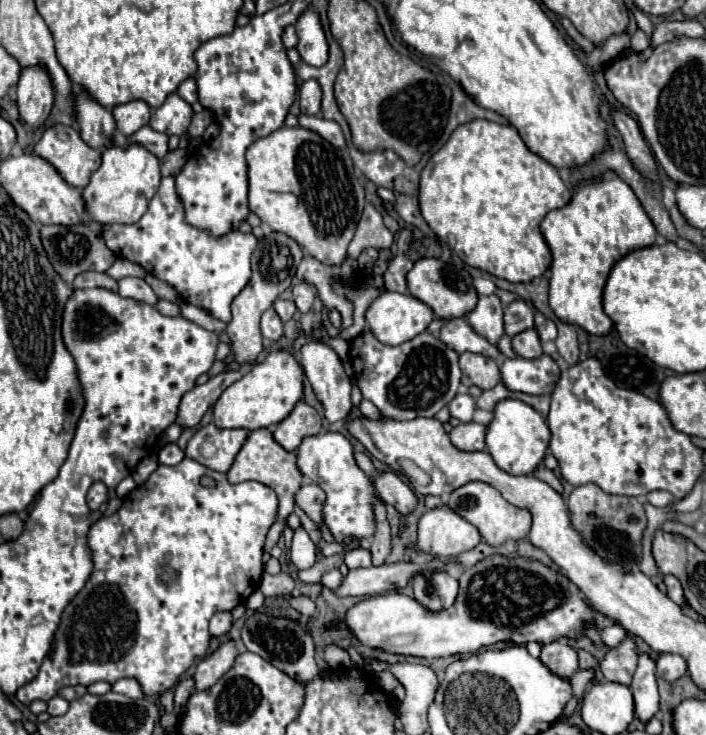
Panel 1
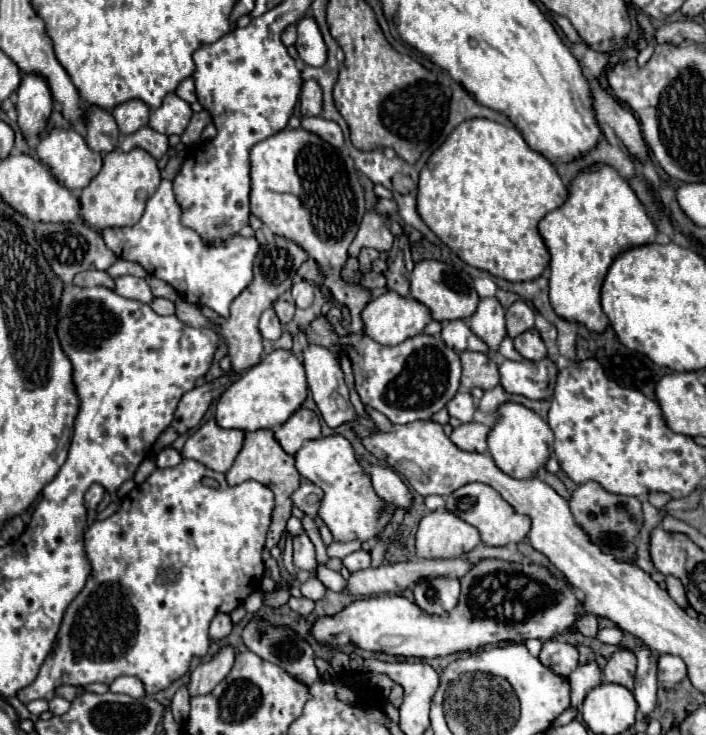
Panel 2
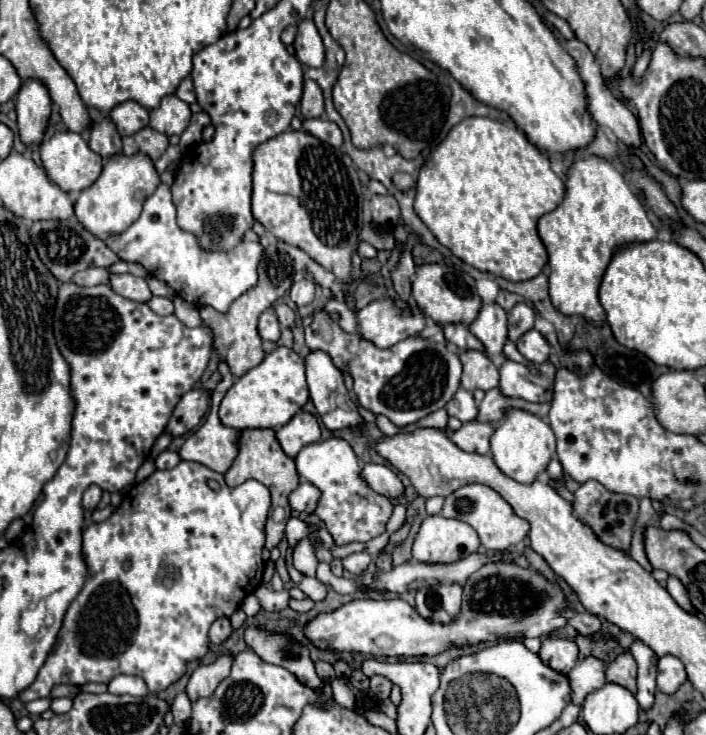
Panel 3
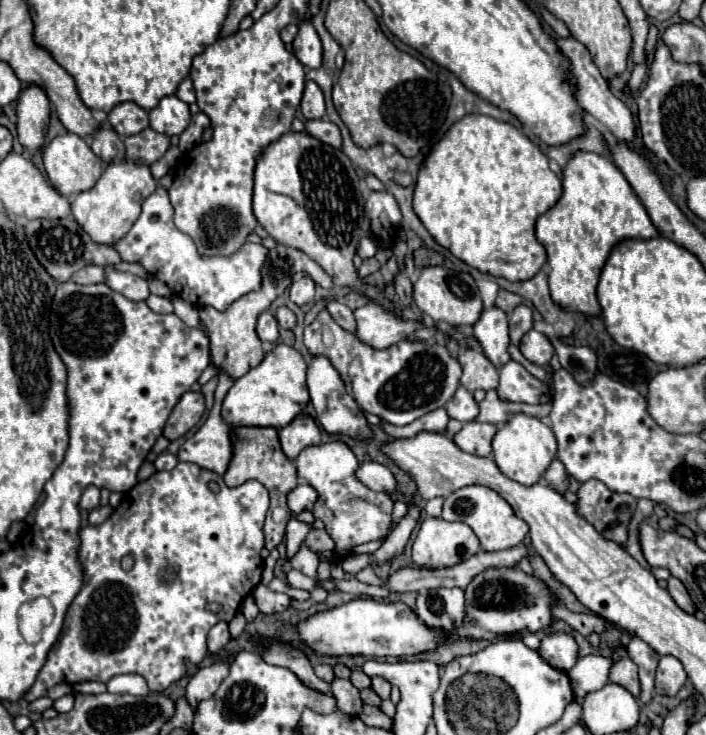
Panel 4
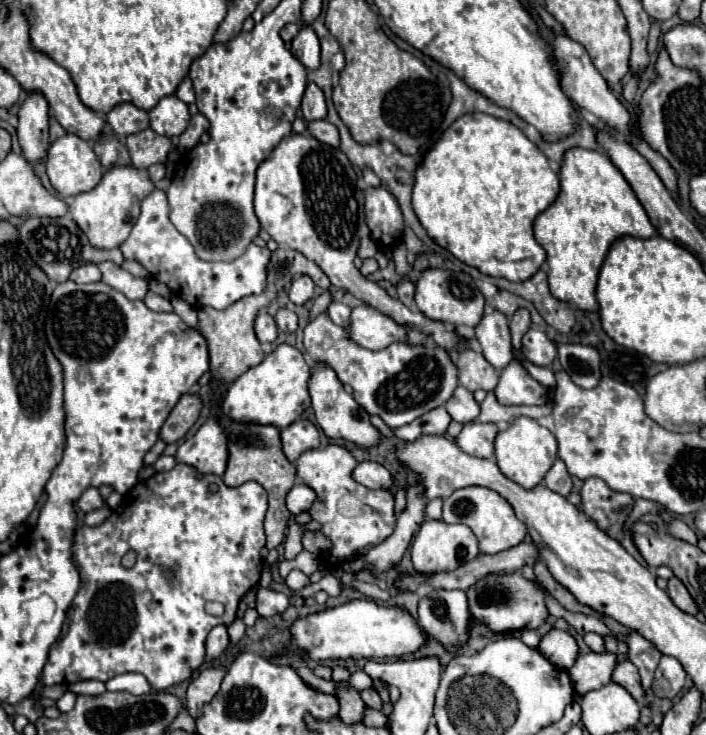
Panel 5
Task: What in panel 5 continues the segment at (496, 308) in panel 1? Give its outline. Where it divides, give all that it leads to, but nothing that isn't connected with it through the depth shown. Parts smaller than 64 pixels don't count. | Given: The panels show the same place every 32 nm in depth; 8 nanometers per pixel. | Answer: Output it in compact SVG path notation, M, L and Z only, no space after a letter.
M488 312L482 322L476 326L476 340L480 342L484 358L500 372L512 360L512 344L510 344L510 328L508 318L500 312Z

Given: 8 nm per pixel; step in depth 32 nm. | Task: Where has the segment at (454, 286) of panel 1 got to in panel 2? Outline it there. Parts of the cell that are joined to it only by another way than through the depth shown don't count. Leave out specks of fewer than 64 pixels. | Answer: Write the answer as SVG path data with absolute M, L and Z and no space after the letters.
M424 260L414 266L414 272L410 276L410 294L416 302L424 304L436 322L446 322L446 320L468 320L474 316L480 298L474 290L474 280L466 272L458 272L450 268L444 262L434 262L434 260Z

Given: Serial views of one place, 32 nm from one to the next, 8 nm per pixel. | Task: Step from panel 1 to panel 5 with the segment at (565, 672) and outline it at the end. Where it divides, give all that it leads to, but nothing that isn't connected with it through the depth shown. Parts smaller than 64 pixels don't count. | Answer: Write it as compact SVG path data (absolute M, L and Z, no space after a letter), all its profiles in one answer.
M552 628L550 632L546 632L540 640L538 650L558 668L572 668L576 658L578 658L578 646L576 640L566 632L566 630L558 630Z

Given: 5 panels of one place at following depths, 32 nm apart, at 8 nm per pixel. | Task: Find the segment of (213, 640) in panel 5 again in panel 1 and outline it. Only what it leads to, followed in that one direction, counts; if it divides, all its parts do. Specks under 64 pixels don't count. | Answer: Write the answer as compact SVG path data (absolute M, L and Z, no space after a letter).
M216 612L210 620L210 636L218 638L230 632L232 626L232 614L230 612Z

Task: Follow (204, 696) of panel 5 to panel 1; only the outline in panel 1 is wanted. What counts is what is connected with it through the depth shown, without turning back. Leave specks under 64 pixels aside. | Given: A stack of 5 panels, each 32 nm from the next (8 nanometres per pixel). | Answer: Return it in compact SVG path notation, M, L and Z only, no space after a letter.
M226 642L216 652L212 652L206 660L202 660L192 676L194 680L192 692L206 692L208 688L212 688L212 684L216 684L216 680L220 680L220 676L224 676L224 672L232 668L236 654L238 650L234 642Z

